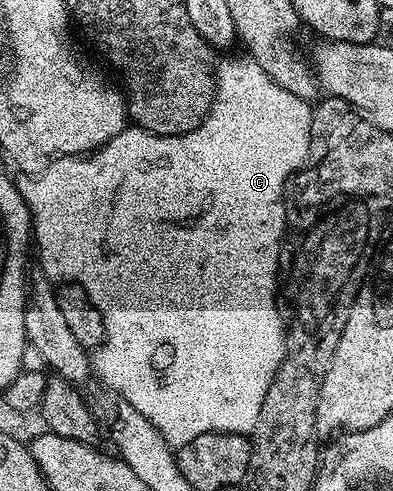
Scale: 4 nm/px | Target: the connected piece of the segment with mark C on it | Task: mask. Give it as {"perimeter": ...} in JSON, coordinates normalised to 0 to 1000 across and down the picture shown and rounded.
{"perimeter":[[[613,114],[560,124],[552,138],[552,196],[527,240],[496,265],[468,269],[463,277],[397,277],[361,261],[323,257],[244,310],[130,330],[135,350],[102,350],[94,356],[99,371],[89,371],[89,358],[53,354],[41,360],[48,395],[74,418],[74,436],[84,444],[81,487],[104,489],[102,552],[137,574],[206,580],[262,648],[267,695],[234,719],[234,764],[257,772],[262,788],[308,807],[298,811],[364,843],[364,851],[374,851],[384,868],[405,876],[410,890],[443,916],[476,908],[486,892],[506,892],[506,884],[529,880],[641,882],[649,866],[664,859],[659,835],[669,835],[669,811],[679,811],[684,764],[705,749],[702,731],[720,705],[715,692],[603,692],[603,676],[644,676],[644,660],[603,660],[603,562],[644,562],[644,546],[684,546],[684,558],[710,558],[730,470],[725,395],[740,360],[791,318],[796,220],[789,206],[730,191],[710,167],[679,159],[679,151],[669,151],[669,134]]]}

